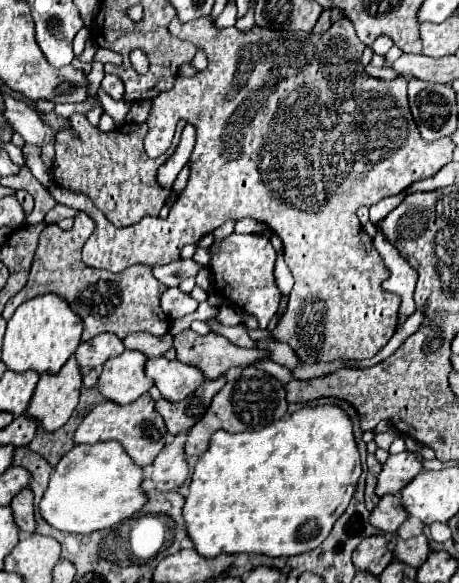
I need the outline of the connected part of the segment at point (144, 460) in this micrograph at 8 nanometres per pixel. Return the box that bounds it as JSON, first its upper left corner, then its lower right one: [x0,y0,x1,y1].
[74,394,166,466]

